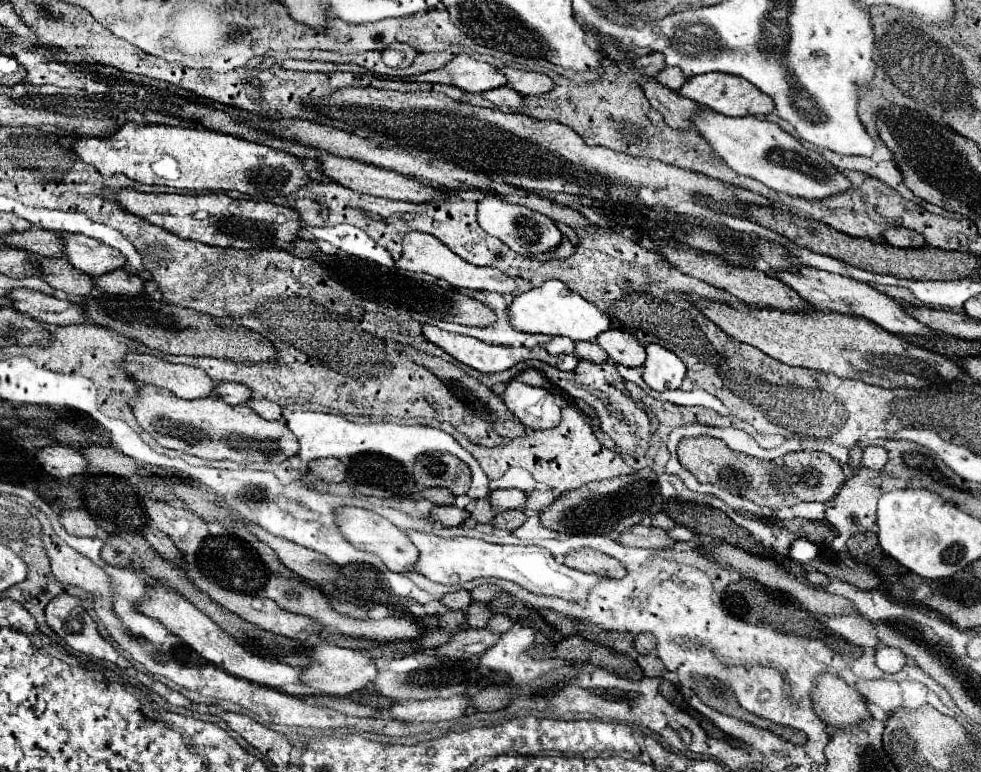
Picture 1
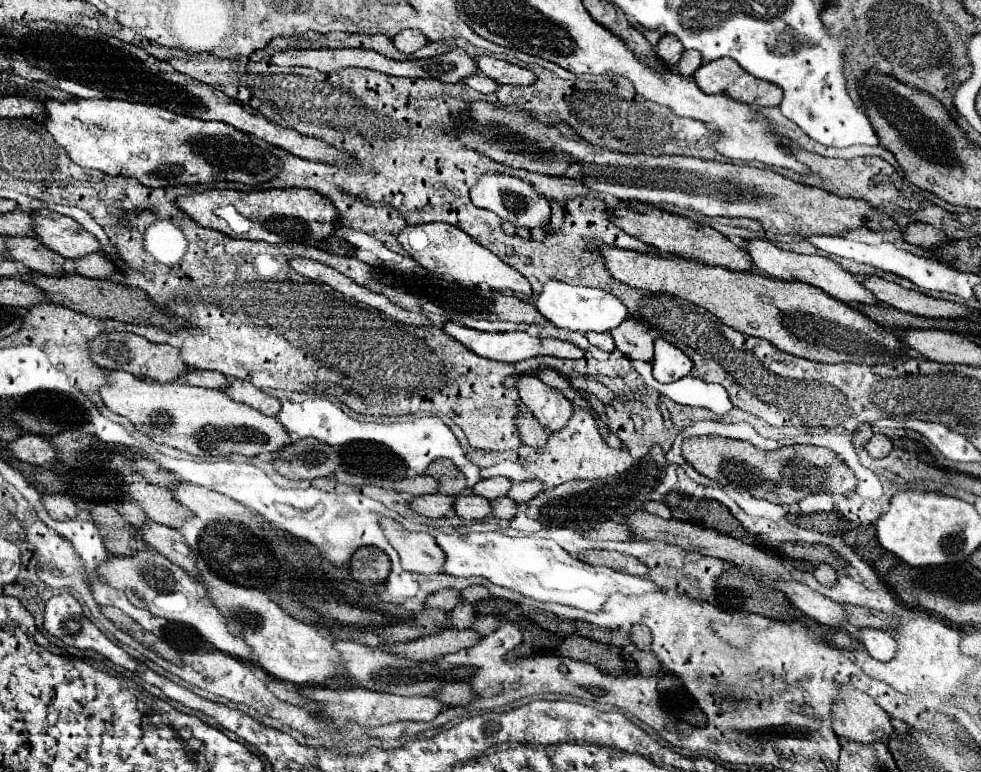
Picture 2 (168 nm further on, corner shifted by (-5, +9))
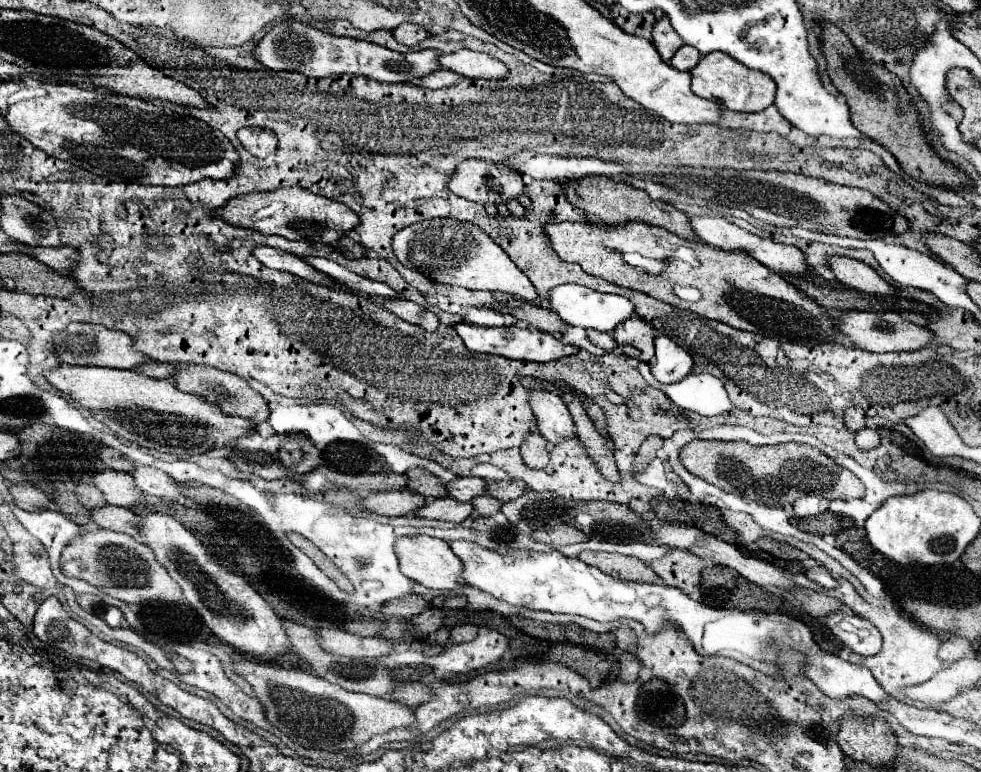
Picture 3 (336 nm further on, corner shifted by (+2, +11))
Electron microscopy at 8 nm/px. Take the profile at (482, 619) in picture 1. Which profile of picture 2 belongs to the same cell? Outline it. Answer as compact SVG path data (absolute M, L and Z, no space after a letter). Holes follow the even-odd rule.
M459 602L451 612L449 612L449 620L451 620L451 628L471 628L471 624L475 622L475 610L471 604L467 602Z

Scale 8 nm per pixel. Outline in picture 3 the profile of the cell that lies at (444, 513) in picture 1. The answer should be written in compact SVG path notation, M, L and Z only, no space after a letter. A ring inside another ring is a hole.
M398 490L398 492L368 494L362 500L362 506L382 516L406 516L414 514L420 506L424 506L424 502L426 498L420 494L412 494L410 490Z

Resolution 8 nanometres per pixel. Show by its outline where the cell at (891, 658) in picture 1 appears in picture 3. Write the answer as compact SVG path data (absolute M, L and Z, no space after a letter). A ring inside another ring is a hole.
M830 614L826 618L826 626L844 646L848 646L856 654L874 656L882 648L882 636L878 628L856 614Z

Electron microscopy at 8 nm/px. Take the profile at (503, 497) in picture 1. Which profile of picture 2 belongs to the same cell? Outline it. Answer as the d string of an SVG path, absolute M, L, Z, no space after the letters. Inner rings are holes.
M487 478L487 480L479 480L471 488L471 492L477 496L483 496L487 500L495 500L495 498L507 496L509 488L511 488L511 480L507 480L507 478Z

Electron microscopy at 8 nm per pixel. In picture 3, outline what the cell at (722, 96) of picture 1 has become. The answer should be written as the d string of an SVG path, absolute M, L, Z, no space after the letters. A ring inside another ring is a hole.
M712 52L708 56L702 56L702 60L696 64L696 68L690 74L692 74L694 94L708 98L708 100L716 100L728 110L762 112L774 102L774 96L776 96L776 82L768 74L750 70L724 52Z

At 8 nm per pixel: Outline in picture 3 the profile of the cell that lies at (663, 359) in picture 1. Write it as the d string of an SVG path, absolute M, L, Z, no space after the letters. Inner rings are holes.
M656 336L656 356L650 360L654 378L662 384L674 384L686 378L692 370L692 356L674 344L668 336Z

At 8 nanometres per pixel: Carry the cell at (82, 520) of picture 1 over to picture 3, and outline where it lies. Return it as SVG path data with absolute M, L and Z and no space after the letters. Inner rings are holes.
M30 484L10 486L10 492L12 492L16 504L18 504L20 508L28 510L28 512L40 512L40 510L46 510L46 508L50 506L48 496L46 496L42 490L30 486Z

